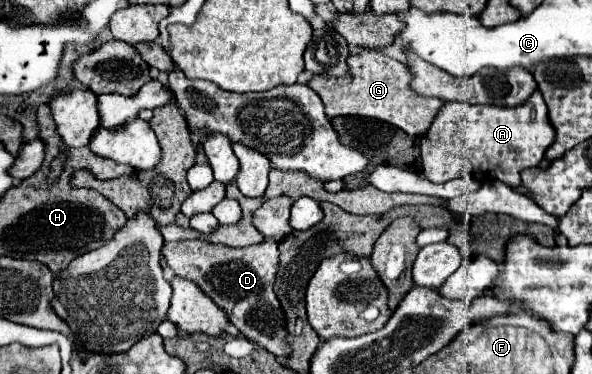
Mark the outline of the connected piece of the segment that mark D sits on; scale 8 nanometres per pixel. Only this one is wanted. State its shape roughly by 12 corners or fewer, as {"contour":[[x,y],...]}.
{"contour":[[276,242],[162,246],[230,322],[290,358]]}

